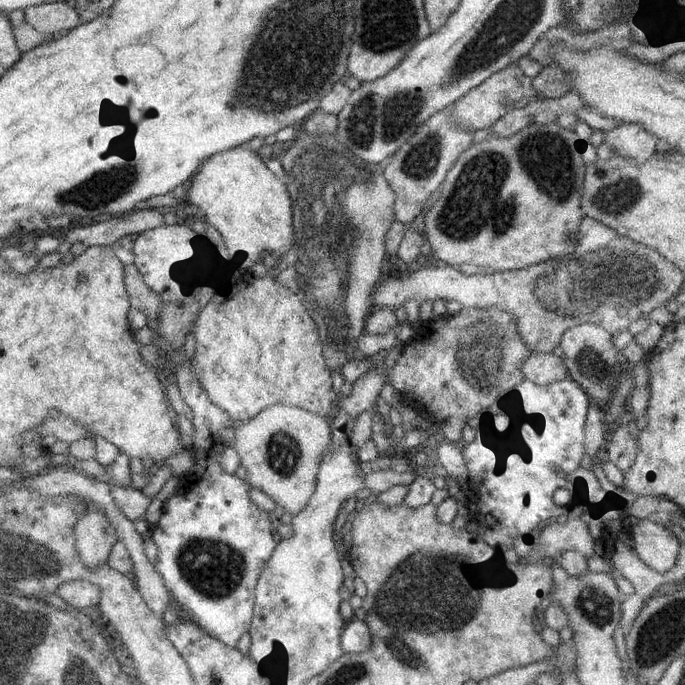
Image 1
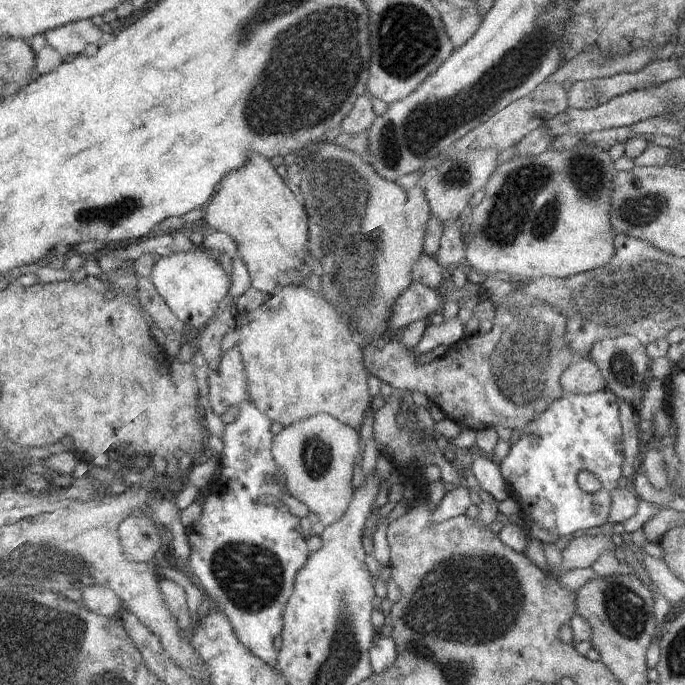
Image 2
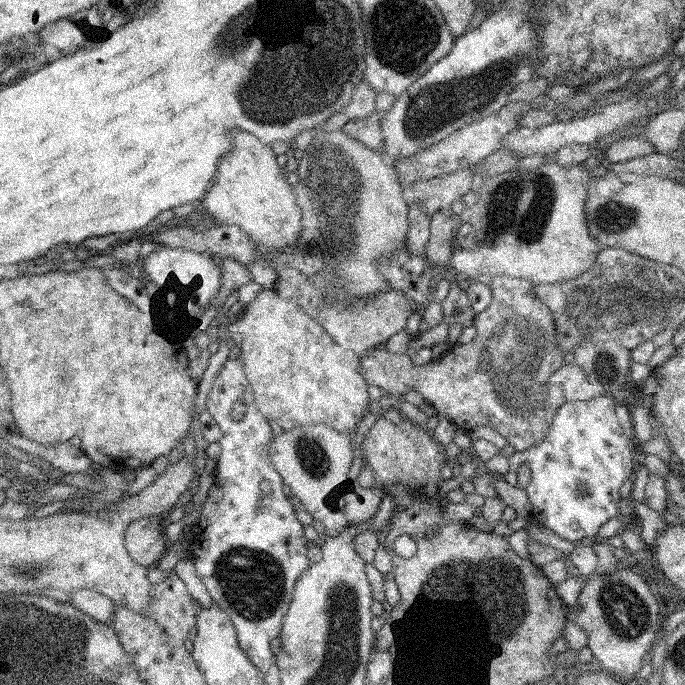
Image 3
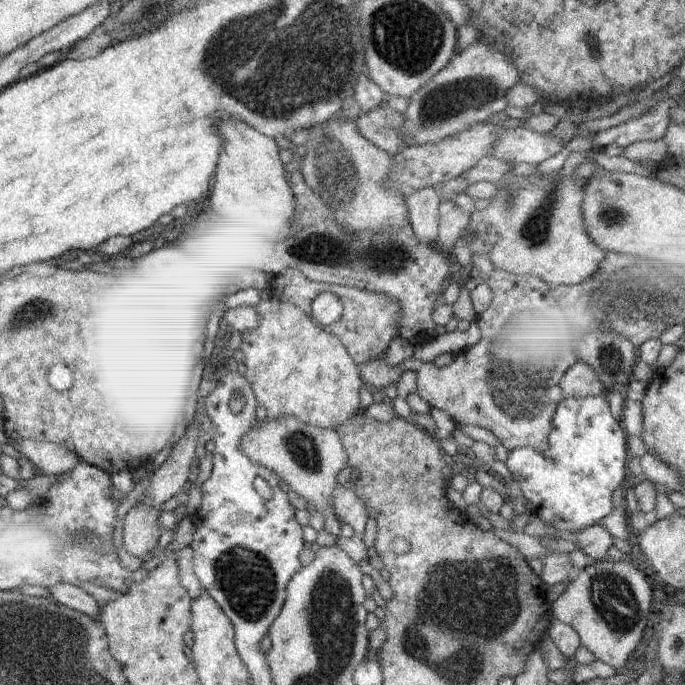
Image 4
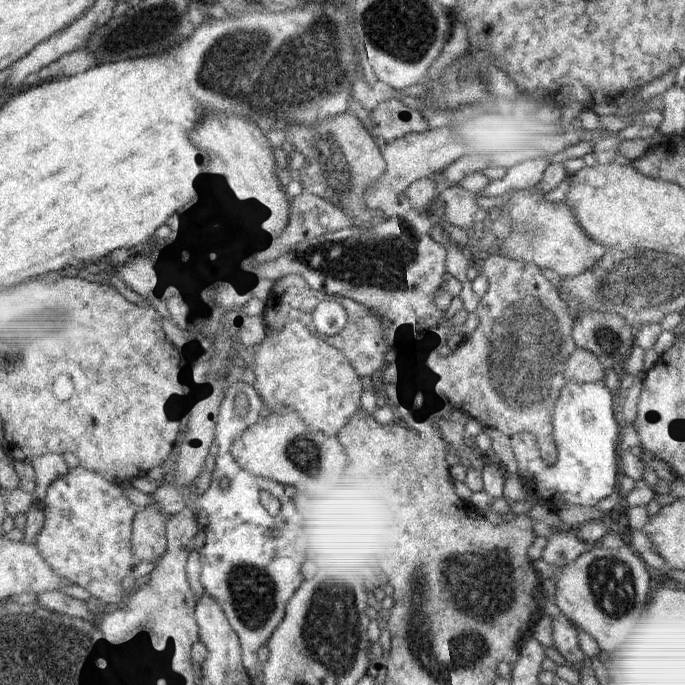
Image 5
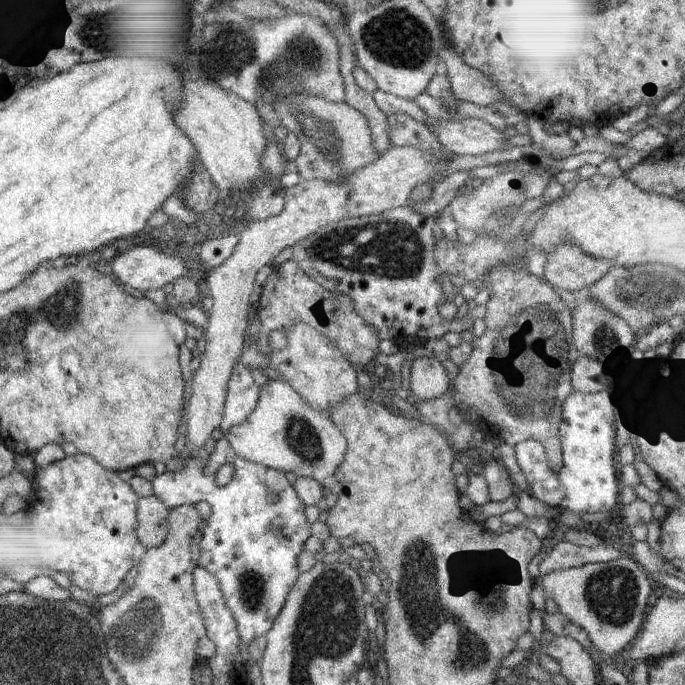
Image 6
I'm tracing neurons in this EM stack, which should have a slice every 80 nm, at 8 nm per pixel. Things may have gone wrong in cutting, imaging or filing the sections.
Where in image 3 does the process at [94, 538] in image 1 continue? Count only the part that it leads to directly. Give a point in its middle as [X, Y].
[145, 539]

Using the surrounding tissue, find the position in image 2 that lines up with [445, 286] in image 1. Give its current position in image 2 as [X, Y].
[481, 296]

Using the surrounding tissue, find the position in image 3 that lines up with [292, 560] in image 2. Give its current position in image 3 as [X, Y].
[291, 567]

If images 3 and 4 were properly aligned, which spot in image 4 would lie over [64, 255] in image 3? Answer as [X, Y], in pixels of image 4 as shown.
[71, 255]

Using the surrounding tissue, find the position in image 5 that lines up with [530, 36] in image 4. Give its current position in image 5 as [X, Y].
[528, 26]

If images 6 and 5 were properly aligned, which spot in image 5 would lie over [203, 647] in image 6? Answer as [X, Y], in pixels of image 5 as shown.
[205, 657]

